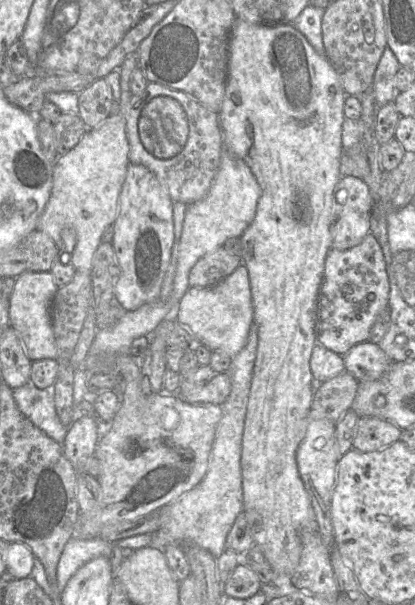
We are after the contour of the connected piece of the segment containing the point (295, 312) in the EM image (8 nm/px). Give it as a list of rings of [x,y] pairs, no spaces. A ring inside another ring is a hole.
[[[240,18],[235,19],[229,40],[228,74],[224,99],[218,112],[219,123],[223,134],[223,145],[229,152],[246,163],[261,188],[255,217],[252,223],[241,236],[243,245],[242,263],[248,270],[254,323],[257,326],[258,346],[254,364],[251,389],[244,423],[240,468],[243,490],[243,510],[255,511],[259,514],[261,526],[255,533],[254,544],[258,545],[267,561],[279,577],[289,578],[299,564],[302,542],[300,530],[316,530],[317,521],[311,505],[309,495],[299,475],[296,453],[298,446],[306,433],[308,414],[319,384],[315,381],[311,369],[310,358],[316,339],[317,308],[320,288],[323,281],[325,260],[332,249],[331,225],[334,220],[334,189],[342,178],[340,174],[340,160],[343,150],[342,125],[345,120],[344,103],[347,94],[333,66],[325,55],[318,54],[305,36],[297,30],[293,23],[278,23],[258,25],[248,23]]]

